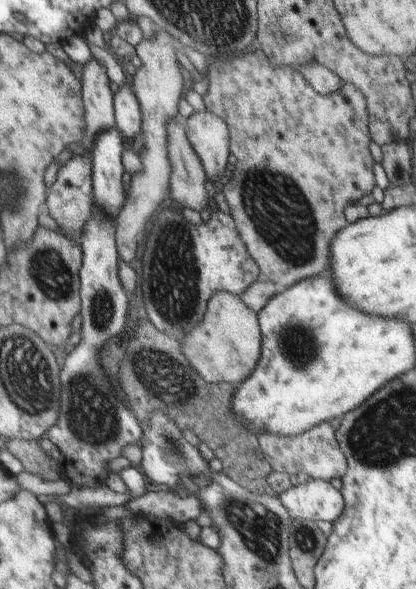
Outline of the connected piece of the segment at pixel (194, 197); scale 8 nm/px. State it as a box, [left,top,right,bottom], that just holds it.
[164,118,208,211]

